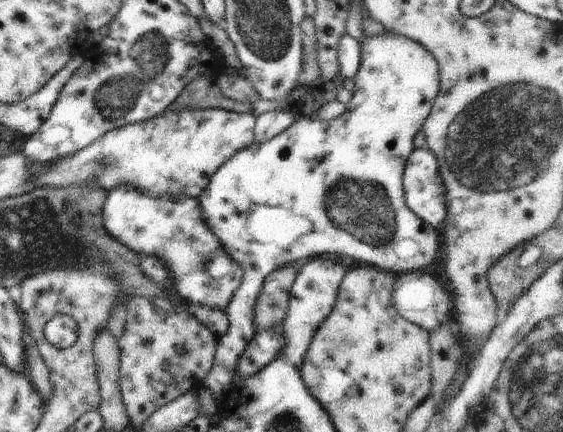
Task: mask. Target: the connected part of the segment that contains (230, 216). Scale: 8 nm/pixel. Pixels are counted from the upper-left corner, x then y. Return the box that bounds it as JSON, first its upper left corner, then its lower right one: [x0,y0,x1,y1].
[199,31,440,406]

